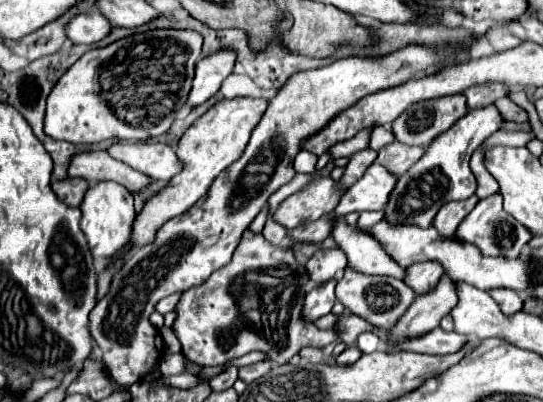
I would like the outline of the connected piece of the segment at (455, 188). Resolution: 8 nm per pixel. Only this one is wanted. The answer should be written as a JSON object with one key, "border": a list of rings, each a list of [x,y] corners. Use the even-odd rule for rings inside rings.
{"border":[[[487,105],[483,109],[469,111],[465,117],[461,117],[449,131],[441,133],[429,147],[425,147],[423,157],[409,167],[407,173],[403,173],[397,179],[397,187],[391,191],[389,201],[385,205],[385,221],[391,225],[405,225],[415,223],[417,227],[431,227],[437,211],[447,201],[467,199],[475,193],[475,177],[469,169],[471,153],[501,125],[501,115],[495,109],[495,105]]]}

